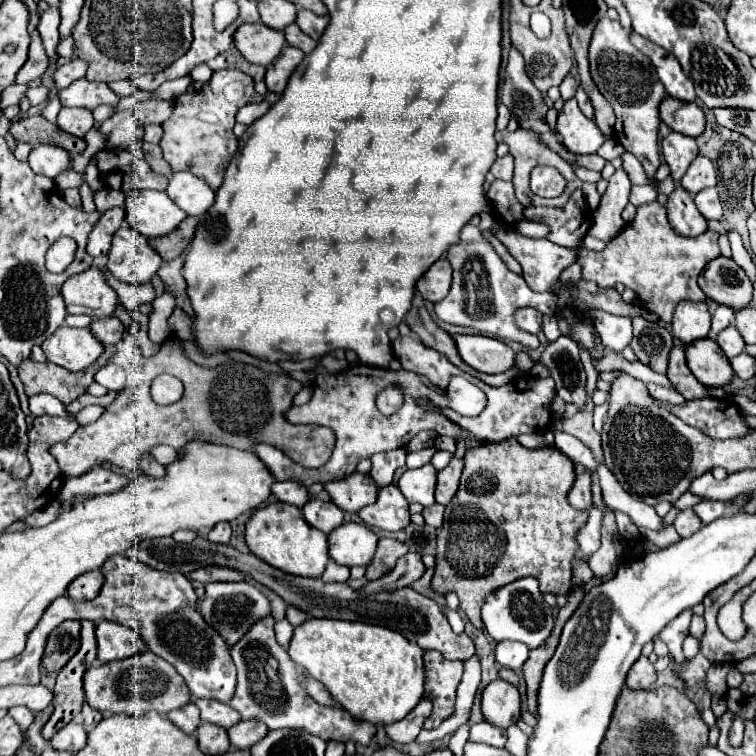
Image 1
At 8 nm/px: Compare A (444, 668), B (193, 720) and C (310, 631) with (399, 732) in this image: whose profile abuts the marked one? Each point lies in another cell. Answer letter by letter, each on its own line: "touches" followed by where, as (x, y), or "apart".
A: touches (430, 710)
B: apart
C: touches (405, 716)

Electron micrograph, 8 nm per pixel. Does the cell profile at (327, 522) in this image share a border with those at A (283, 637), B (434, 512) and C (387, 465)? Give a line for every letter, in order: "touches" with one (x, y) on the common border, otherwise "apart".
A: apart
B: apart
C: apart

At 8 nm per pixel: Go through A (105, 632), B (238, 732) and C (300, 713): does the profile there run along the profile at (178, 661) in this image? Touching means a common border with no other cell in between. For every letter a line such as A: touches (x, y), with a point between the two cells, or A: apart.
A: touches (127, 627)
B: apart
C: touches (236, 673)

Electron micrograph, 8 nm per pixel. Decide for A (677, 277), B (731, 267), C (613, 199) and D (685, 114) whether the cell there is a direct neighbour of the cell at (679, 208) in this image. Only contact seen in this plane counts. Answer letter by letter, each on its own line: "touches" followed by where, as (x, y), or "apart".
A: touches (676, 231)
B: apart
C: apart
D: apart

